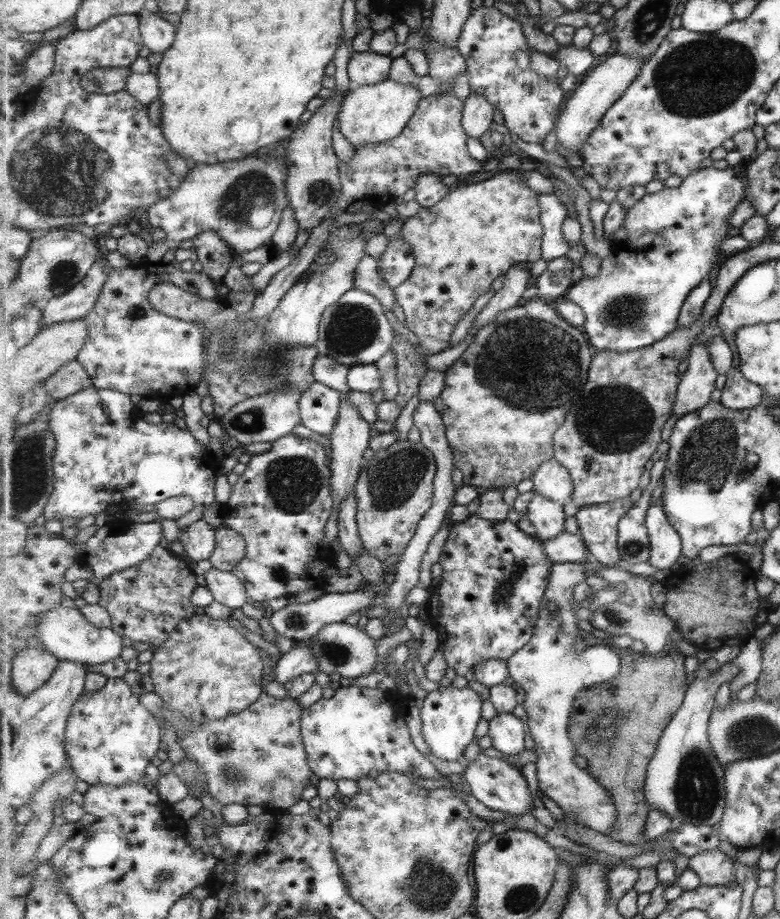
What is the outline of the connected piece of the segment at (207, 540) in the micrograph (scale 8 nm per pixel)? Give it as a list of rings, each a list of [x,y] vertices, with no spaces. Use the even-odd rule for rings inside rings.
[[[198,520],[187,526],[178,536],[178,541],[183,546],[183,556],[196,562],[210,561],[217,548],[216,531],[217,529],[207,524],[205,520]]]

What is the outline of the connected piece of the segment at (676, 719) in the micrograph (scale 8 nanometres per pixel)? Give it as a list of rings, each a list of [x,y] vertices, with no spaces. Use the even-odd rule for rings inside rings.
[[[701,658],[698,668],[693,671],[694,679],[687,686],[687,694],[683,700],[683,706],[678,713],[671,719],[669,726],[665,729],[661,737],[656,755],[649,764],[648,775],[646,778],[645,792],[648,807],[651,811],[660,810],[668,814],[677,824],[697,824],[709,825],[714,827],[723,817],[726,805],[726,769],[721,767],[719,759],[715,757],[713,747],[709,740],[709,721],[712,712],[715,710],[715,696],[717,688],[723,682],[731,683],[740,673],[740,668],[732,662],[727,662],[718,671],[707,670],[704,658]]]

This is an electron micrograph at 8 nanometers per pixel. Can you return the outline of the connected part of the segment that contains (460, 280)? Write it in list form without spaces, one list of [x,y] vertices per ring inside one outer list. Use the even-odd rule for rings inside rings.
[[[496,171],[490,179],[454,188],[449,194],[429,208],[420,207],[418,213],[403,222],[402,235],[412,246],[416,256],[413,275],[401,287],[394,290],[396,302],[405,314],[406,326],[411,330],[421,348],[427,350],[424,356],[417,353],[407,339],[395,337],[392,349],[398,356],[398,379],[400,391],[396,401],[403,407],[420,392],[420,382],[428,371],[425,356],[445,350],[451,342],[455,326],[475,306],[475,302],[491,291],[491,284],[518,263],[539,260],[544,243],[544,224],[541,220],[540,194],[524,179],[522,171]]]

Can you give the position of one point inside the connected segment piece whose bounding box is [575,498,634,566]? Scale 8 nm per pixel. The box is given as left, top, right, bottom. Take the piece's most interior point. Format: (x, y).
(599, 523)

